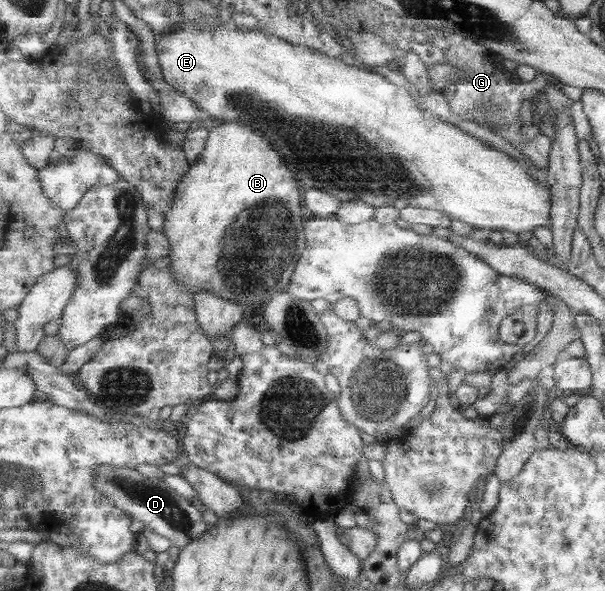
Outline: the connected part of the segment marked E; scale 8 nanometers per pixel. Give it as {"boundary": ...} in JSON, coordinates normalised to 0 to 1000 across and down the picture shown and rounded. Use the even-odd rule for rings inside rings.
{"boundary":[[[306,34],[286,54],[276,59],[256,61],[256,76],[261,107],[273,129],[273,137],[279,144],[317,168],[342,195],[349,195],[357,206],[388,208],[398,205],[418,218],[433,222],[435,228],[445,232],[451,249],[464,259],[471,276],[478,283],[484,283],[484,293],[491,296],[491,306],[504,320],[521,316],[521,320],[547,327],[550,333],[557,333],[567,342],[602,340],[617,347],[620,354],[636,349],[655,350],[660,355],[676,349],[719,354],[737,360],[747,374],[775,377],[775,381],[783,381],[787,387],[815,391],[835,387],[856,396],[881,391],[888,384],[909,384],[912,372],[912,323],[902,308],[881,305],[869,286],[861,279],[855,279],[838,259],[815,250],[805,240],[774,228],[769,222],[762,222],[759,215],[754,215],[752,210],[729,205],[726,196],[704,190],[684,168],[686,156],[681,149],[673,151],[673,147],[653,144],[636,127],[628,127],[612,115],[603,117],[590,110],[575,110],[565,102],[547,96],[544,91],[531,90],[529,85],[504,76],[484,76],[456,59],[445,59],[426,49],[413,54],[397,52],[383,34],[375,39]]]}

